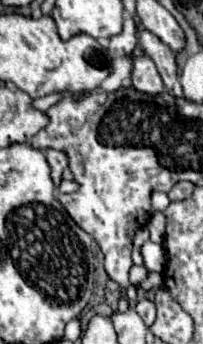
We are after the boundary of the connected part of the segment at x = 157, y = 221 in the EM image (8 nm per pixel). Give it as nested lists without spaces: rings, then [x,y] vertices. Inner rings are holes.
[[[156,212],[150,217],[148,223],[146,224],[147,229],[150,233],[150,240],[156,243],[163,243],[165,228],[166,228],[166,218],[162,212]]]

